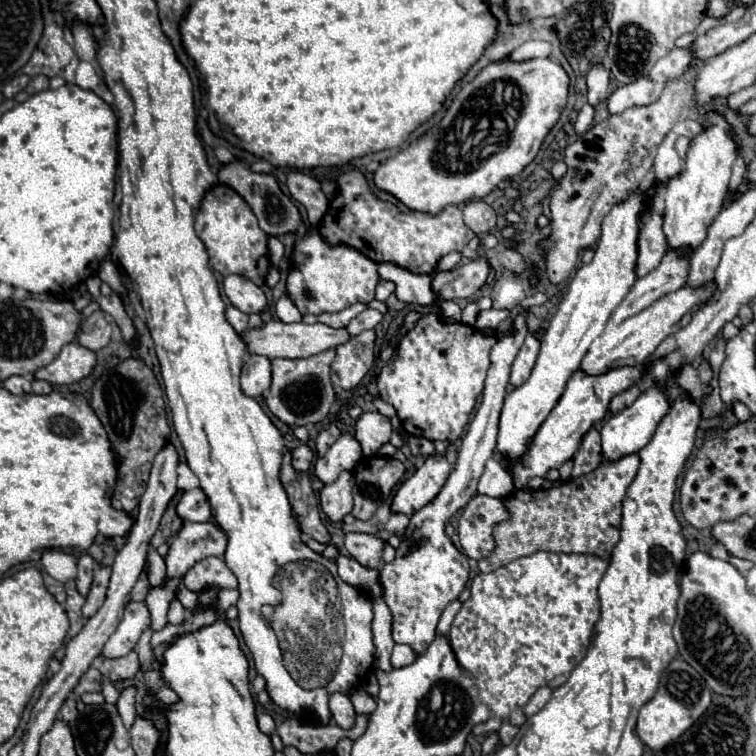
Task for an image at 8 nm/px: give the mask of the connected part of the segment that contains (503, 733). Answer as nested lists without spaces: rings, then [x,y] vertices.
[[[504,722],[498,731],[502,745],[508,745],[518,733],[519,728],[509,722]]]

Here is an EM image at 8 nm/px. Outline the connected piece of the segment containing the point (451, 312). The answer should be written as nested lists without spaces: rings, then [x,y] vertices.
[[[453,300],[441,302],[437,304],[437,308],[443,312],[443,316],[447,316],[447,320],[461,320],[461,308]]]

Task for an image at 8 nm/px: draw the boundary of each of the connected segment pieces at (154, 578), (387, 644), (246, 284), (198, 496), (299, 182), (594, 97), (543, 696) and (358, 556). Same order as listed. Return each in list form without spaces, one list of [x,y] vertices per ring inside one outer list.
[[[151,550],[147,562],[149,562],[149,582],[151,582],[151,586],[163,584],[163,576],[165,576],[165,564],[163,564],[163,558],[161,558],[155,550]]]
[[[373,596],[373,610],[375,610],[375,618],[373,618],[373,636],[375,636],[375,646],[377,646],[377,666],[385,672],[391,672],[393,666],[389,662],[391,658],[391,650],[395,646],[395,642],[391,640],[391,612],[385,604],[385,600],[379,596]]]
[[[235,274],[225,276],[223,290],[225,296],[231,300],[231,304],[245,314],[259,314],[267,306],[265,292],[243,276],[235,276]]]
[[[201,488],[185,492],[177,502],[177,514],[183,522],[209,522],[211,508],[207,504],[207,496]]]
[[[293,170],[287,174],[287,188],[289,188],[291,196],[307,208],[309,224],[319,226],[319,222],[321,222],[321,218],[329,206],[329,200],[323,194],[321,184],[315,178]]]
[[[593,64],[587,72],[587,96],[591,106],[597,106],[609,96],[609,72],[603,64]]]
[[[543,686],[543,688],[539,688],[535,694],[533,694],[533,698],[527,702],[527,706],[525,706],[525,714],[527,716],[533,716],[535,712],[539,712],[545,704],[547,704],[547,700],[551,698],[551,688],[547,688],[547,686]]]
[[[347,534],[345,548],[347,552],[365,568],[379,568],[381,566],[381,552],[385,542],[371,534]]]

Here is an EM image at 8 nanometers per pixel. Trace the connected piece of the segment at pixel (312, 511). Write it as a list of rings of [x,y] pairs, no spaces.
[[[291,450],[283,454],[283,466],[281,466],[281,482],[289,494],[289,502],[299,518],[301,530],[311,534],[317,542],[329,544],[327,528],[323,526],[319,518],[319,504],[315,498],[315,492],[311,488],[309,476],[305,472],[299,472],[291,466]]]

